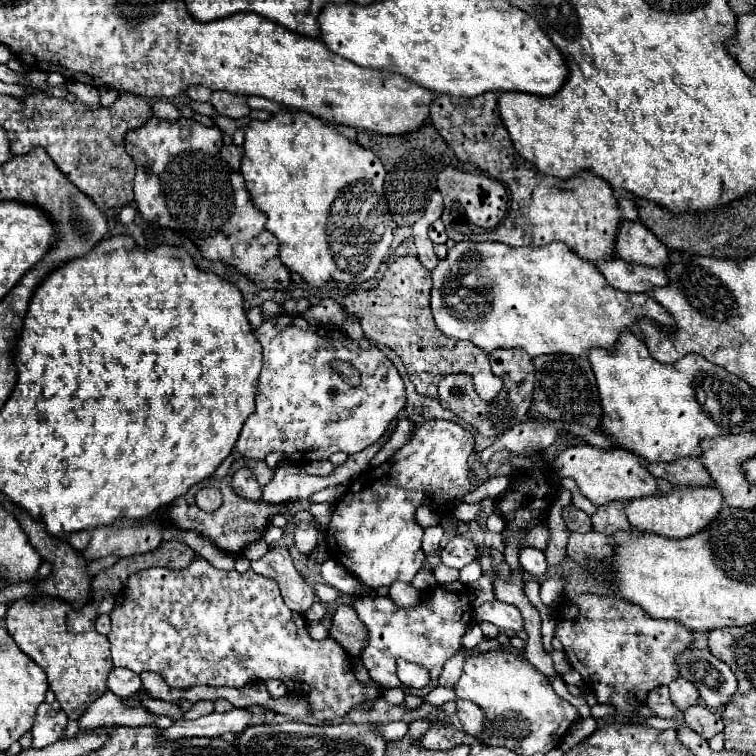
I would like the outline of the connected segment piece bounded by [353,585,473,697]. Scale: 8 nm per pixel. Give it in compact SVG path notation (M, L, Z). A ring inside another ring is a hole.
M437 585L415 607L407 607L407 609L397 607L387 597L375 597L375 599L357 597L353 603L353 609L357 611L361 623L367 629L367 645L363 647L359 659L363 667L369 671L371 679L385 689L401 687L405 693L411 693L417 697L427 697L427 693L437 687L437 679L443 671L443 663L463 647L461 637L473 621L473 609L467 599L467 593L449 591L443 585ZM397 659L405 659L429 669L431 673L429 685L423 689L411 689L403 685L397 677Z

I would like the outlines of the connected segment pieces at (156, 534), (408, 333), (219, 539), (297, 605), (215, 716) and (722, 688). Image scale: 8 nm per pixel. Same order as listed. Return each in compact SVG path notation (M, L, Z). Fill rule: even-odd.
M145 525L145 527L97 527L91 531L91 541L87 549L81 551L85 561L117 555L117 557L131 557L149 553L159 547L163 541L159 525Z
M407 255L387 265L375 289L347 291L343 307L361 319L365 337L391 347L401 357L417 393L437 397L439 381L459 367L459 343L445 337L435 325L429 307L429 291L431 271L427 271L415 255Z
M241 457L241 459L237 459L237 461L231 465L231 471L229 471L229 475L227 475L225 479L219 479L219 481L215 481L215 479L205 479L203 483L191 487L185 495L181 495L179 499L175 499L173 505L171 505L169 511L167 511L167 519L173 521L173 523L175 523L177 527L181 527L181 529L195 529L195 531L201 531L205 537L209 537L209 539L211 539L219 549L223 549L225 553L241 553L247 543L253 543L255 539L261 539L261 537L263 537L263 531L265 531L265 527L267 527L267 523L269 523L267 519L269 519L271 515L283 511L283 509L279 509L277 505L265 503L265 501L249 501L249 499L237 495L237 491L231 487L231 479L233 479L235 471L239 471L241 467L251 469L253 475L255 475L255 479L257 479L261 485L267 485L267 483L271 481L271 477L273 477L273 471L267 467L265 461L255 461L255 463L251 463L251 465L245 465L245 463L243 463L243 457ZM205 487L217 487L217 489L221 491L223 503L221 503L221 507L219 507L217 511L207 513L207 511L201 511L201 509L197 507L197 503L195 503L197 491L201 491L201 489L205 489Z
M279 545L271 547L261 559L251 561L251 569L279 583L285 605L291 611L303 615L303 611L307 611L307 607L311 607L311 603L315 601L313 587L309 587L309 583L295 569L289 549L279 547Z
M233 707L225 713L209 713L195 721L177 721L169 729L161 729L161 737L165 739L181 739L181 737L219 737L223 733L243 733L249 727L253 713L249 709Z
M707 649L683 653L683 659L679 659L679 673L697 687L707 707L727 705L737 693L737 679L729 665L719 661Z

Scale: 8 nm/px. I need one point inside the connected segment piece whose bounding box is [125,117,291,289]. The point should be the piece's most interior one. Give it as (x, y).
(181, 183)

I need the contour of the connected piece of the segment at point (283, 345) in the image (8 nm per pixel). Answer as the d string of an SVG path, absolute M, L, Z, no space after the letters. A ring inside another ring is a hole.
M275 315L271 319L265 319L261 327L255 329L255 337L263 345L263 369L255 397L257 409L245 421L235 445L235 449L245 459L265 459L269 453L279 451L289 463L305 465L309 461L329 459L337 451L353 455L377 443L379 437L383 437L383 433L387 431L389 423L405 407L405 387L399 371L367 339L349 339L347 335L341 335L337 331L325 331L321 327L309 325L305 319L301 319L301 315ZM333 359L343 359L355 365L355 369L361 373L361 385L351 387L349 383L345 383L329 367ZM333 387L337 389L335 395L329 393Z

